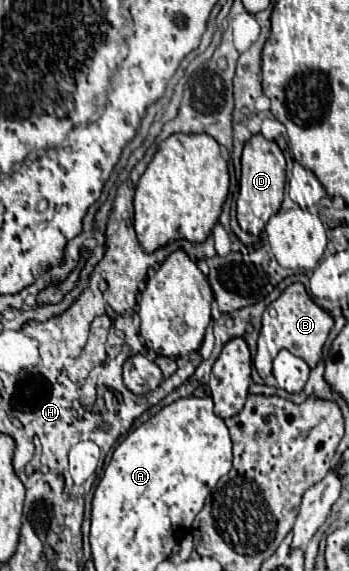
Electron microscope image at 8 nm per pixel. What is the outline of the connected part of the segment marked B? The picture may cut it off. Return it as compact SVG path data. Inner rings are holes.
M301 283L289 285L281 293L281 297L277 301L273 301L263 313L261 335L265 337L267 345L257 343L257 355L253 359L259 377L267 379L271 375L271 357L275 357L281 349L287 349L287 351L299 355L309 367L315 367L317 361L321 359L321 351L323 351L323 345L327 341L331 327L333 327L333 317L313 303L313 299L307 295L305 287Z

